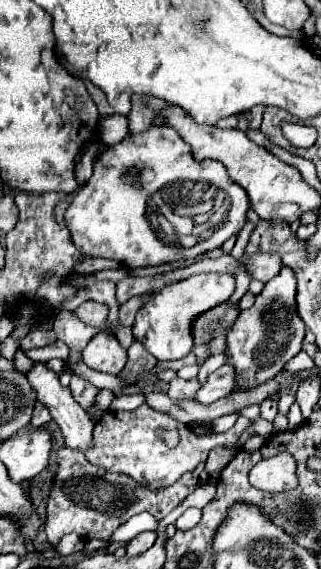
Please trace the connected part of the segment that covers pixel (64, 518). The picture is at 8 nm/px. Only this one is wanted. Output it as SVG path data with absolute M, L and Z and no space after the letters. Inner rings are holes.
M62 446L58 450L56 472L54 472L48 508L46 508L48 542L56 546L58 540L68 532L76 532L84 540L110 538L118 526L122 526L130 516L140 512L150 512L156 520L162 520L178 504L182 504L182 500L188 494L192 494L198 486L206 482L208 476L204 476L204 464L200 464L196 470L184 474L176 484L160 490L150 490L148 486L142 486L124 474L104 472L104 468L88 464L82 452L72 452L68 446Z

